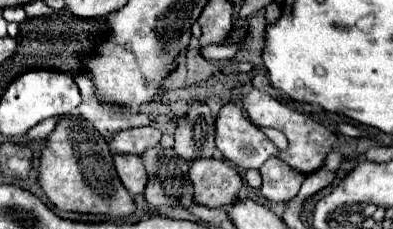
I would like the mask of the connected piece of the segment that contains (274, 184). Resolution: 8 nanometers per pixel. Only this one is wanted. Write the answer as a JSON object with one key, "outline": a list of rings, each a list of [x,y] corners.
{"outline":[[[269,158],[261,166],[261,176],[263,176],[263,186],[261,192],[267,200],[273,202],[289,202],[297,196],[305,176],[295,172],[293,168],[287,168],[283,160],[279,158]]]}

